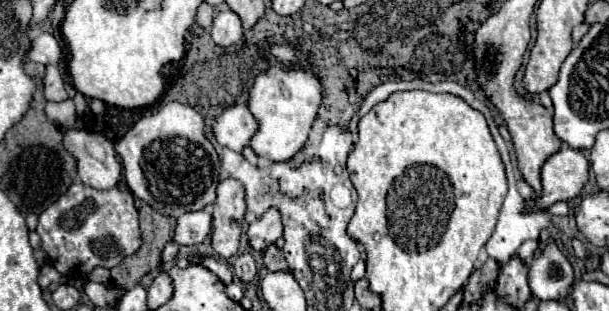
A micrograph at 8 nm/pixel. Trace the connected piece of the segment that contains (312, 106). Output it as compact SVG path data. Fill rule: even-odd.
M277 44L267 46L267 50L279 60L279 64L259 74L249 90L249 110L259 122L259 132L251 138L249 146L257 156L273 162L287 162L303 148L313 120L317 118L317 110L321 106L321 82L315 74L305 70L305 58L293 46Z

